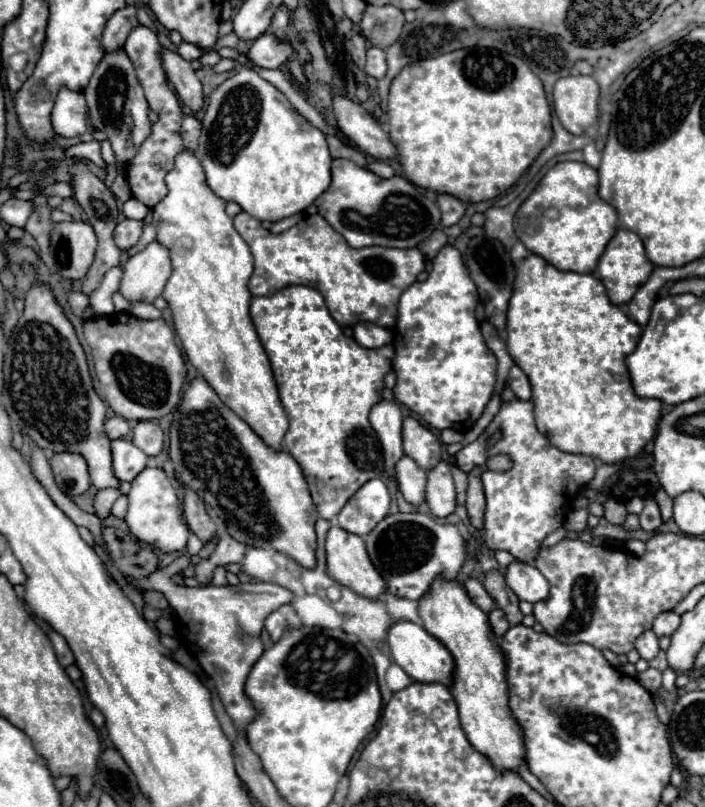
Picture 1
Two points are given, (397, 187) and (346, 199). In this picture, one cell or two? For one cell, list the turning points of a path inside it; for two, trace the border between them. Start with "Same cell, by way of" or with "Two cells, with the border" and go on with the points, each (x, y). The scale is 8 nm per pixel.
Same cell, by way of (371, 191)

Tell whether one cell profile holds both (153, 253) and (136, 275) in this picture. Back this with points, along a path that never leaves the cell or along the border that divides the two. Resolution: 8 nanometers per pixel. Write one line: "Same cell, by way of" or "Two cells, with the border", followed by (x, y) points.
Same cell, by way of (142, 275)

